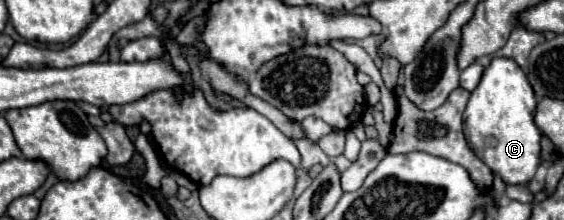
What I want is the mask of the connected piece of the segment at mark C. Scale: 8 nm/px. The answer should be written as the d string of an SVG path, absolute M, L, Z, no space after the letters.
M494 58L484 70L464 112L464 134L474 154L504 180L504 184L526 186L540 166L540 130L534 122L536 96L526 74L510 58Z

